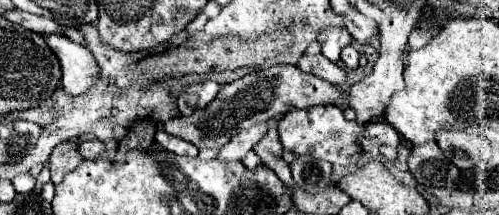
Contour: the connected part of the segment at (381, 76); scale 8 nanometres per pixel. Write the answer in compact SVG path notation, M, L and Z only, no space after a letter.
M380 55L370 75L354 83L348 95L348 105L356 111L356 123L366 125L372 117L380 117L394 91L404 87L402 59L386 59Z

